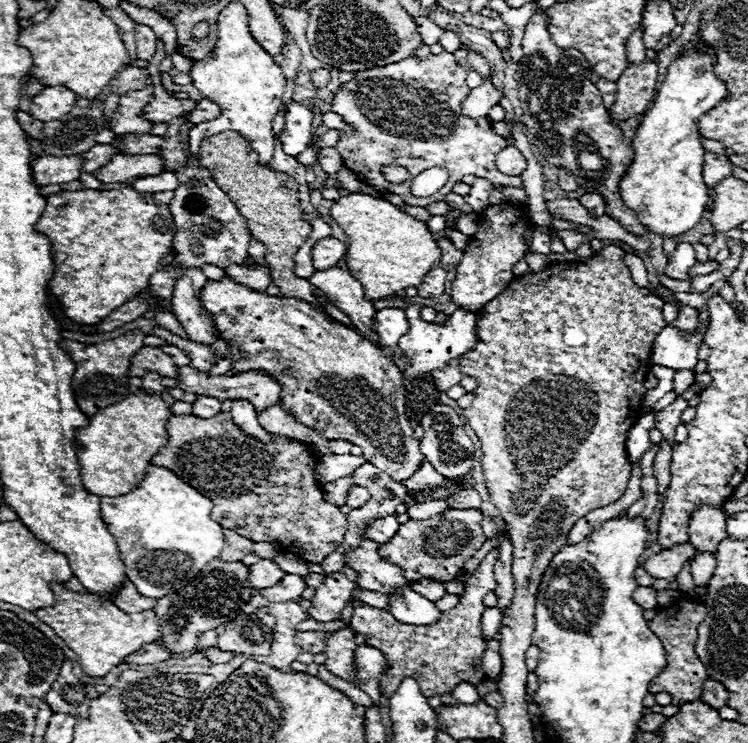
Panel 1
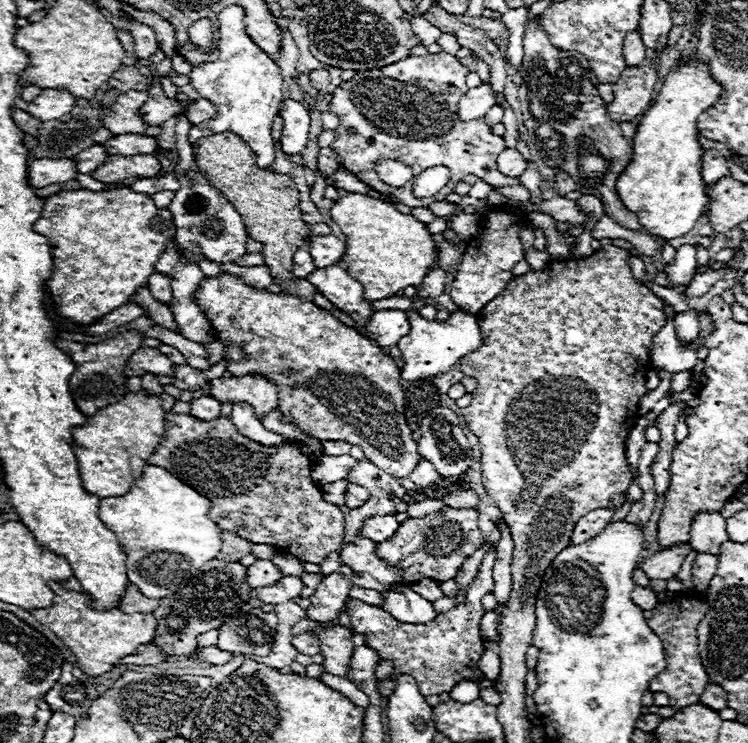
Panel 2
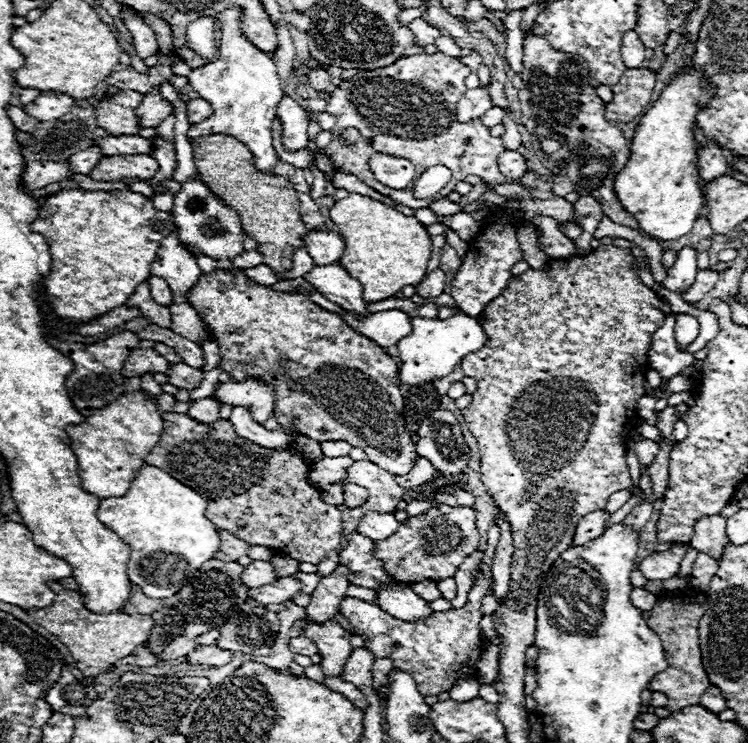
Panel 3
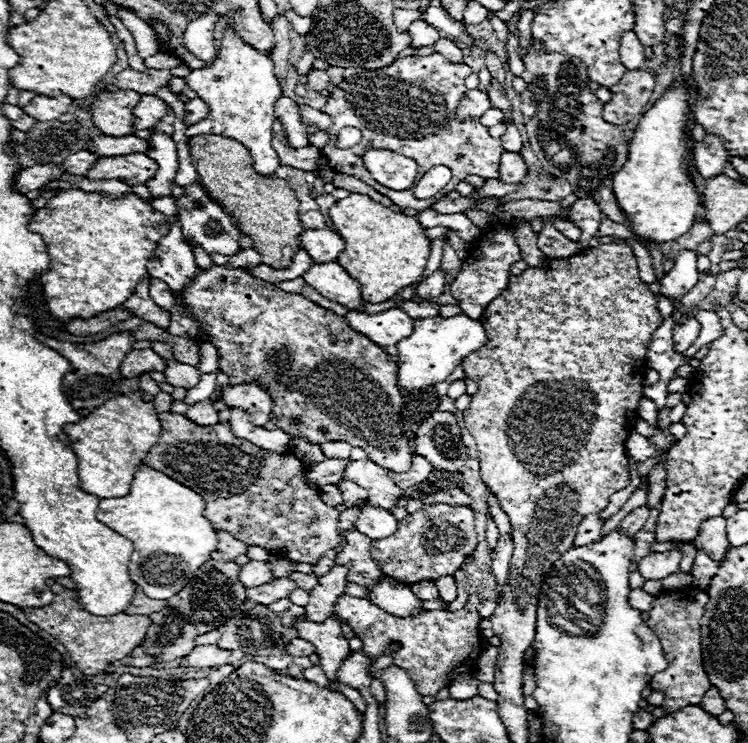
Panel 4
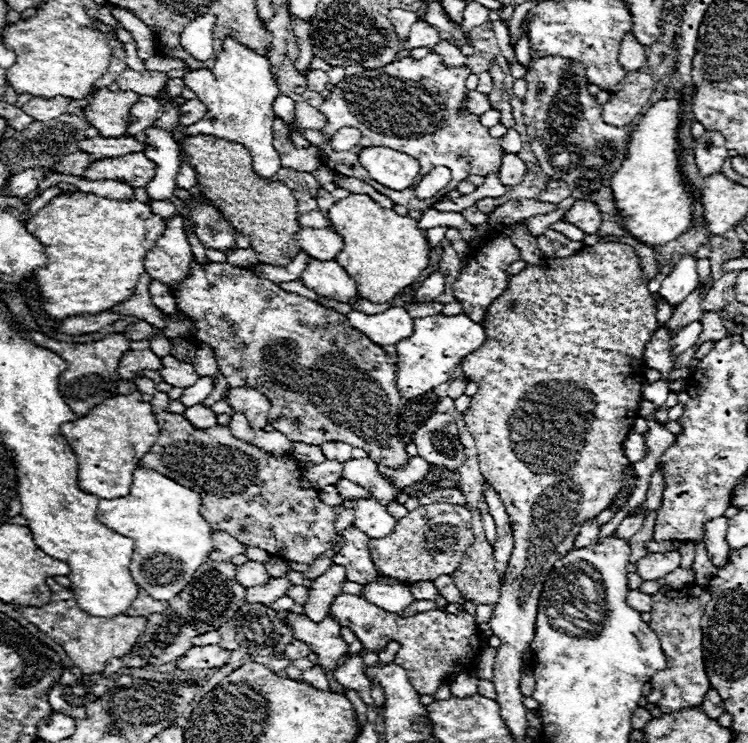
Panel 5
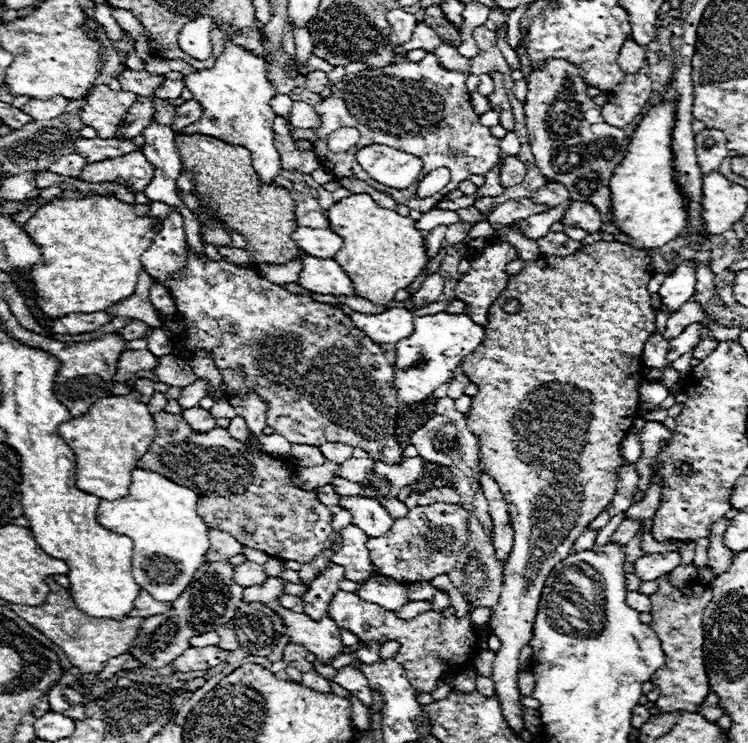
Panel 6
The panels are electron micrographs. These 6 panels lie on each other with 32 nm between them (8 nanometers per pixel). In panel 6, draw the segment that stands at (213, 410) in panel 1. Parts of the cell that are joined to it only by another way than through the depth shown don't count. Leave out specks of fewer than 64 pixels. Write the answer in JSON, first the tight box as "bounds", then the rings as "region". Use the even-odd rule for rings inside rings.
{"bounds":[184,408,216,432],"region":[[[190,408],[186,410],[184,414],[184,420],[188,422],[188,426],[194,430],[194,432],[208,432],[216,426],[216,420],[208,414],[208,410],[202,410],[202,408]]]}

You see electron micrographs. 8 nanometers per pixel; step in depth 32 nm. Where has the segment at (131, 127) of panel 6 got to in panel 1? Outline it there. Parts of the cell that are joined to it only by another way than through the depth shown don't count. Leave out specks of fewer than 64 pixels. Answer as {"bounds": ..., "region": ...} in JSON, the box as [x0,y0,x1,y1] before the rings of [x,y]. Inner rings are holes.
{"bounds":[144,82,196,124],"region":[[[152,82],[152,86],[154,86],[152,100],[144,108],[144,118],[152,120],[152,124],[160,124],[178,116],[186,116],[196,104],[194,100],[178,100],[178,98],[168,96],[160,82]]]}

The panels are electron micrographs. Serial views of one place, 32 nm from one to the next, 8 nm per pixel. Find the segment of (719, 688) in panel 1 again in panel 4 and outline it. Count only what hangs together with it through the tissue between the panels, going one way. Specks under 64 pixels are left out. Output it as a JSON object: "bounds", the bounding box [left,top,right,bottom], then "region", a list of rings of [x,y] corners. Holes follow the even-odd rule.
{"bounds":[700,686,726,716],"region":[[[714,686],[708,688],[708,692],[706,692],[706,696],[702,698],[700,706],[702,706],[704,710],[708,710],[708,714],[712,714],[712,716],[720,716],[720,714],[726,710],[724,700],[722,700],[722,696],[718,694],[718,690],[716,690]]]}

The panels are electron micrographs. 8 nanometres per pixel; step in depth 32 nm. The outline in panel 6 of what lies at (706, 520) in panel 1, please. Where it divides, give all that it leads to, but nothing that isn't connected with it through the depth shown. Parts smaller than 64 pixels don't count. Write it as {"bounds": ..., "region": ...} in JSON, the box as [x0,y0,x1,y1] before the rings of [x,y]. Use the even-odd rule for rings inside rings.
{"bounds":[708,520,732,574],"region":[[[718,520],[714,526],[712,526],[712,532],[710,532],[710,548],[708,548],[708,566],[714,570],[714,574],[724,574],[730,564],[732,564],[732,550],[728,550],[722,542],[724,538],[724,532],[726,532],[726,526],[728,526],[728,520]]]}

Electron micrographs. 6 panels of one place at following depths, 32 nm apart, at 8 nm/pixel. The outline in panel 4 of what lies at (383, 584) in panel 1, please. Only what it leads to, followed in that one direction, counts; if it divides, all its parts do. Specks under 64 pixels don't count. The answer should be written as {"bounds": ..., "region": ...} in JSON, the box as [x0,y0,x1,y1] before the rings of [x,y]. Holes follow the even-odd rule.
{"bounds":[336,528,384,588],"region":[[[356,528],[344,530],[344,546],[336,556],[336,564],[348,568],[348,582],[366,588],[376,584],[376,580],[384,578],[378,564],[370,556],[370,538]]]}

